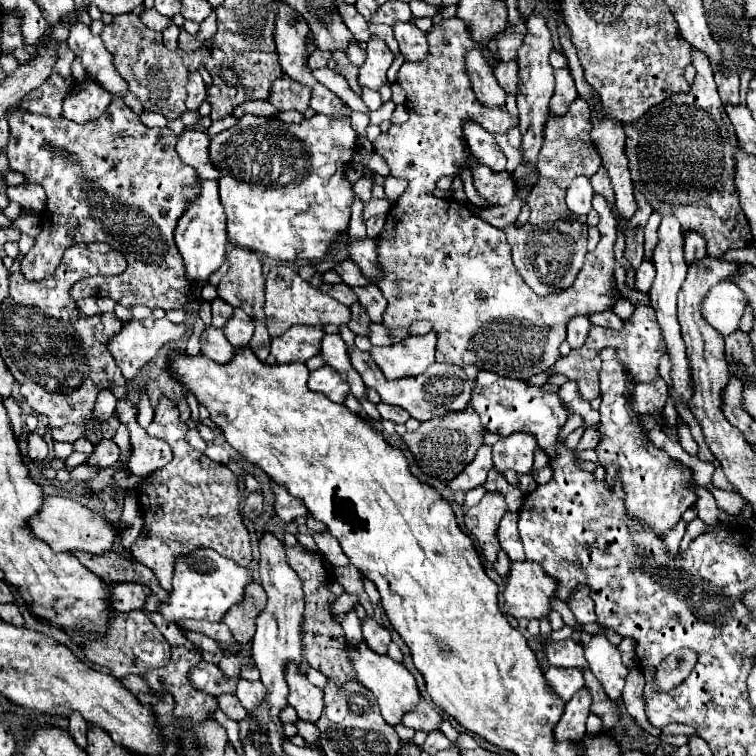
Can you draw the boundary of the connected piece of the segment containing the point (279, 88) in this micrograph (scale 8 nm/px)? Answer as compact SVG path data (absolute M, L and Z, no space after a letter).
M282 75L282 79L276 79L270 87L268 103L272 103L278 111L300 111L304 113L308 109L308 101L312 97L310 87L296 83L294 79L288 79L288 75Z

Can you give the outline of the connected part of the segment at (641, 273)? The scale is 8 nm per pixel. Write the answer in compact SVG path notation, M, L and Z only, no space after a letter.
M644 261L636 273L636 287L634 289L640 293L648 293L652 279L654 279L654 267L648 261Z

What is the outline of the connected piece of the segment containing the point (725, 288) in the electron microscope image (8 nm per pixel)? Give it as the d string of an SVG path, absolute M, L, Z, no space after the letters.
M720 281L708 295L704 297L702 303L702 315L704 319L722 335L730 335L732 331L738 329L740 317L744 313L744 291L734 281Z

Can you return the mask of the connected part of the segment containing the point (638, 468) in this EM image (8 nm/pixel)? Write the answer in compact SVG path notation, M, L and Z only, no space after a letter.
M604 349L602 371L600 371L600 443L596 447L596 455L600 465L606 469L606 485L612 487L616 479L620 479L624 489L624 505L628 517L648 525L658 537L670 531L682 518L682 513L696 503L696 495L690 489L692 475L686 469L672 465L670 457L654 447L650 441L642 437L642 427L636 423L636 413L630 409L628 399L634 387L634 381L618 361L614 349Z

